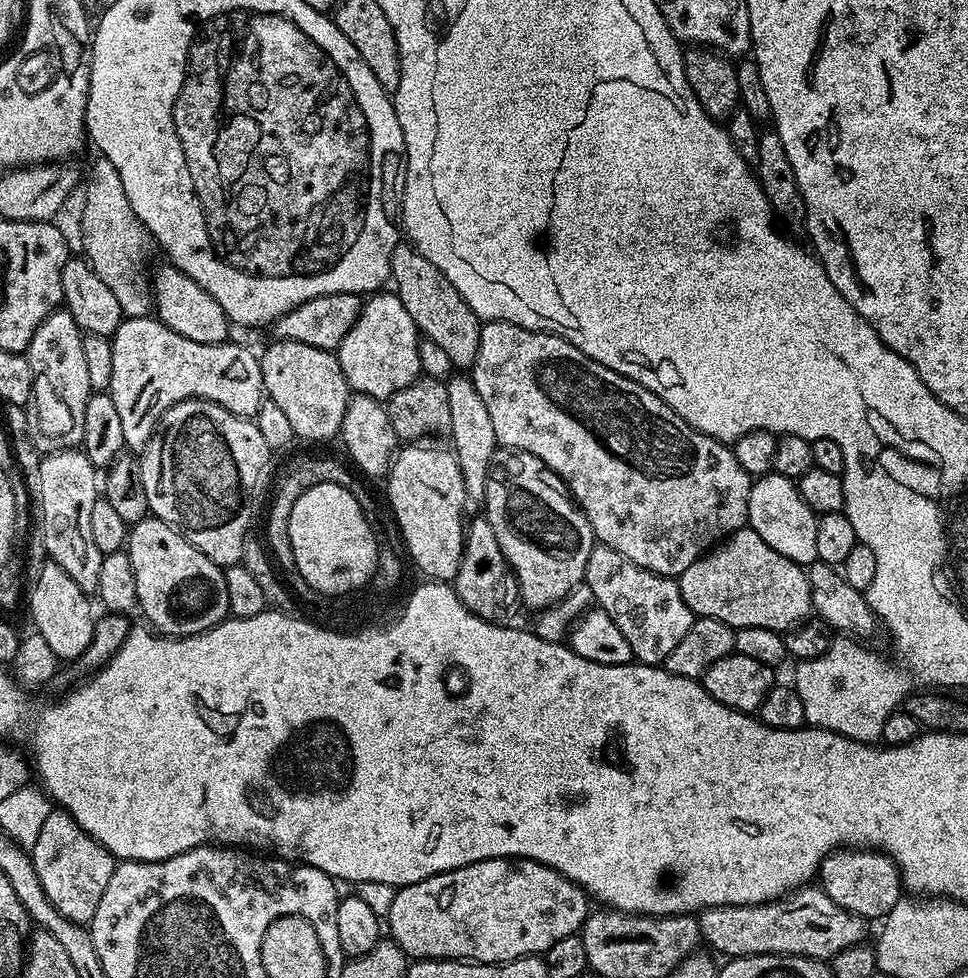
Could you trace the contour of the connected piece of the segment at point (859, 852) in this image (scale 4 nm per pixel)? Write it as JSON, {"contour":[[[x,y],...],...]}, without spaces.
{"contour":[[[842,848],[830,853],[820,863],[818,884],[831,900],[842,906],[842,910],[863,916],[868,922],[876,919],[879,921],[887,916],[902,899],[900,869],[896,867],[892,857],[879,850]]]}

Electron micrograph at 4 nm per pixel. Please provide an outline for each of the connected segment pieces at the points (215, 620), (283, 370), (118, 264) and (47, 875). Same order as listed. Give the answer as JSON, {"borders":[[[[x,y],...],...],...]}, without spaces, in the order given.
{"borders":[[[[155,518],[140,520],[129,527],[126,551],[136,583],[136,602],[139,611],[144,611],[145,618],[149,620],[147,623],[159,635],[179,638],[202,634],[210,631],[214,625],[229,619],[230,594],[226,594],[224,568],[210,558],[206,558],[206,554],[195,548],[177,528],[172,528],[166,522]]],[[[274,340],[271,343],[259,357],[265,395],[285,412],[299,439],[334,438],[340,431],[352,396],[339,357],[329,349],[293,340]]],[[[96,158],[92,164],[92,177],[88,180],[88,189],[84,192],[84,209],[80,212],[80,228],[84,231],[84,252],[92,269],[114,290],[120,309],[125,317],[146,316],[150,312],[150,292],[144,289],[140,281],[140,272],[136,269],[136,260],[144,256],[144,225],[134,214],[126,190],[122,190],[122,178],[110,161]]],[[[54,810],[49,814],[31,844],[34,870],[38,874],[38,882],[42,882],[42,890],[46,890],[46,898],[50,898],[58,914],[66,919],[75,924],[91,925],[94,910],[98,910],[98,901],[110,882],[110,874],[114,874],[116,869],[116,857],[107,852],[94,837],[83,832],[80,823],[63,810]]]]}

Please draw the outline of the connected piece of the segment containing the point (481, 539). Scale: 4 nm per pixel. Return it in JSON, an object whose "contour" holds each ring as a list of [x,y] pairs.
{"contour":[[[479,518],[467,525],[464,537],[464,557],[460,560],[460,569],[454,581],[454,587],[460,600],[475,616],[489,620],[491,624],[507,625],[516,611],[521,611],[520,587],[512,567],[508,565],[494,530],[490,530],[487,518]]]}

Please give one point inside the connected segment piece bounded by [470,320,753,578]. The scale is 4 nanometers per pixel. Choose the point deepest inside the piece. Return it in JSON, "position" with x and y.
{"position":[662,493]}

